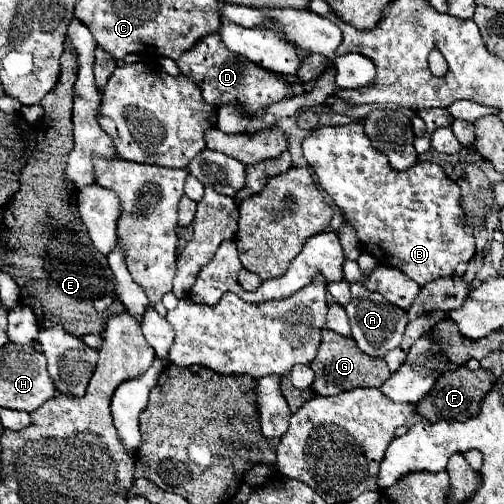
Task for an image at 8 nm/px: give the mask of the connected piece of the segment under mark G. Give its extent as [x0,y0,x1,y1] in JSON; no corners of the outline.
[310,330,390,396]

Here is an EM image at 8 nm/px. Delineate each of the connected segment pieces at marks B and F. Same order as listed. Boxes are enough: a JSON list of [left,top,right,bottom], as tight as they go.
[[302,122,474,286],[418,366,496,422]]

